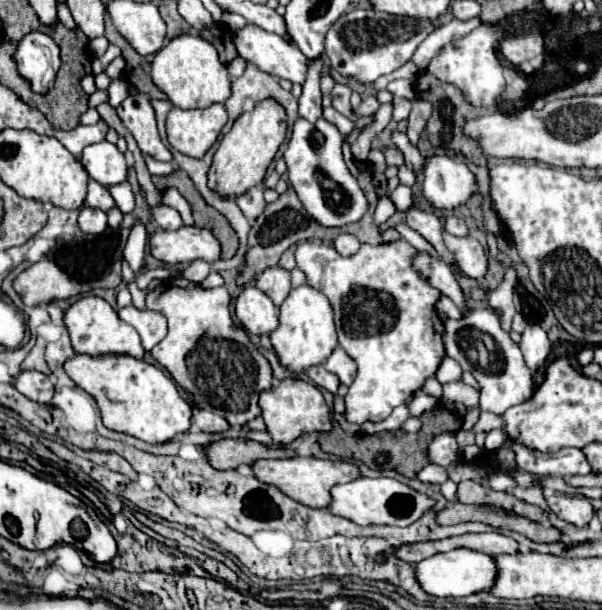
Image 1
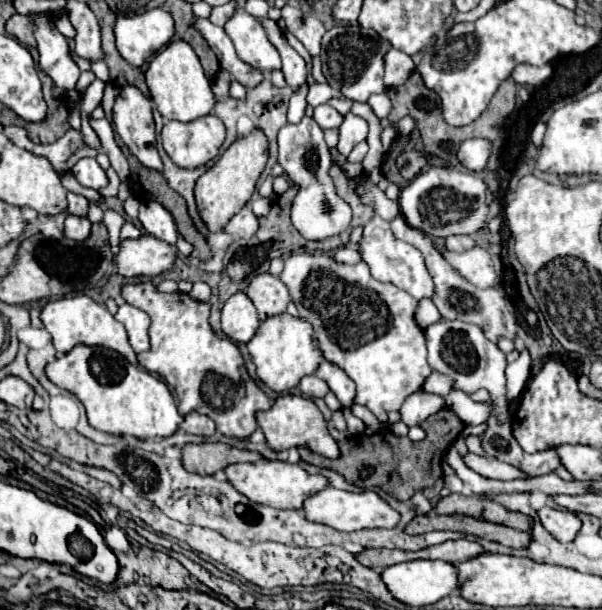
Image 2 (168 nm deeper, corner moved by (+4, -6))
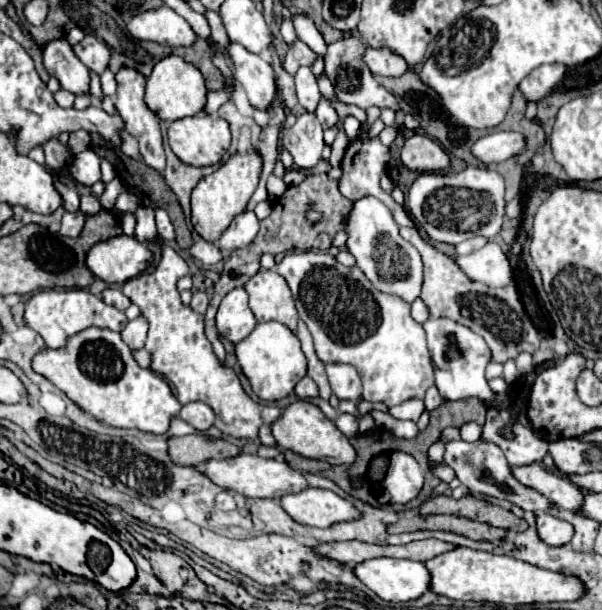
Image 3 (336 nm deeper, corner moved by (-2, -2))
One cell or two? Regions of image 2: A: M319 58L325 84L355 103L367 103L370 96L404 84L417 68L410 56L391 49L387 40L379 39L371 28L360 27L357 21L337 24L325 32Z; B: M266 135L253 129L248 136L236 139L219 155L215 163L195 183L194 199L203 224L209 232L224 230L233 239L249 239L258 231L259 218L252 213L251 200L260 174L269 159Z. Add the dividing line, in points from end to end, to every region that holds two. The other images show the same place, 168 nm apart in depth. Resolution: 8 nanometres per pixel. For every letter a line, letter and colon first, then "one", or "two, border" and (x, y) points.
A: two, border (391, 49), (383, 56), (382, 83), (385, 88)
B: two, border (249, 202), (227, 222), (223, 229)

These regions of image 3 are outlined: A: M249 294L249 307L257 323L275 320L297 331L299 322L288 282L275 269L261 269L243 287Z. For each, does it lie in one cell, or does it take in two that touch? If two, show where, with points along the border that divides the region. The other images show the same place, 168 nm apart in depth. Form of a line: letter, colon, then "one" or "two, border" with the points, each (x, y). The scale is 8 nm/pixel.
A: one

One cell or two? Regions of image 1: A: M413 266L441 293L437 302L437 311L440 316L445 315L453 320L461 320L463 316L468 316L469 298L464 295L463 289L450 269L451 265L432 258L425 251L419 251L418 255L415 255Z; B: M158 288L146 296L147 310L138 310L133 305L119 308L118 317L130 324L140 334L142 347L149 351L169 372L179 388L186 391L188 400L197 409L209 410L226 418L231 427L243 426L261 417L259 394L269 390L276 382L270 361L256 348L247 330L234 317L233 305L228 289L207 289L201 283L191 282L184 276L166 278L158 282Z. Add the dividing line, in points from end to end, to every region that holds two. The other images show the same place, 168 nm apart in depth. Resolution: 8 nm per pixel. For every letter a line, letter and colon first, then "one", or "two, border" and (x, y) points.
A: two, border (441, 295), (445, 295), (463, 315)
B: two, border (147, 309), (159, 312), (166, 321), (165, 335), (148, 350)

